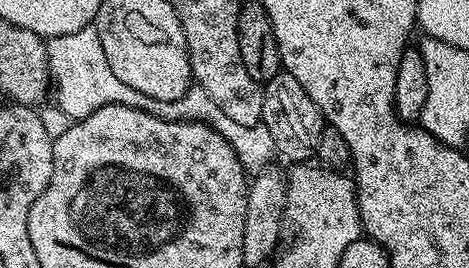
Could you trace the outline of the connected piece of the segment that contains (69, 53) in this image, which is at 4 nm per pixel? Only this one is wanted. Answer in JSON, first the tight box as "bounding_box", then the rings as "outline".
{"bounding_box":[49,25,277,173],"outline":[[[94,25],[75,32],[74,35],[64,35],[51,38],[49,42],[49,66],[53,78],[58,81],[60,89],[54,93],[55,104],[66,111],[74,121],[86,118],[98,107],[108,105],[134,106],[136,110],[146,111],[164,121],[197,120],[212,126],[227,142],[230,143],[238,155],[245,172],[257,173],[269,168],[277,156],[274,139],[263,122],[254,127],[245,127],[234,119],[223,114],[218,103],[210,98],[205,89],[198,84],[192,84],[178,98],[174,100],[158,100],[153,96],[136,91],[118,79],[118,75],[111,70],[107,62],[106,53],[102,48],[102,41],[98,38],[98,31]]]}

